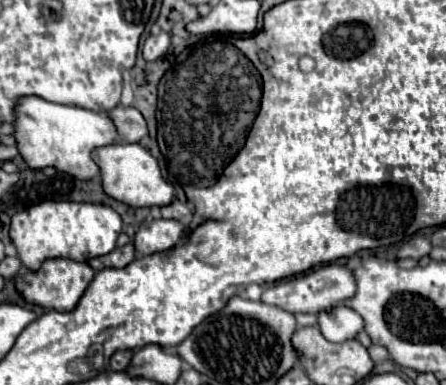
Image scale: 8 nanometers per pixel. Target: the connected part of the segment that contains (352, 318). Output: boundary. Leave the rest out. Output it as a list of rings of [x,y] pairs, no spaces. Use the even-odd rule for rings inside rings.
[[[349,307],[335,309],[335,313],[319,313],[317,319],[323,337],[335,343],[355,339],[365,329],[365,321],[361,319],[361,315]]]

